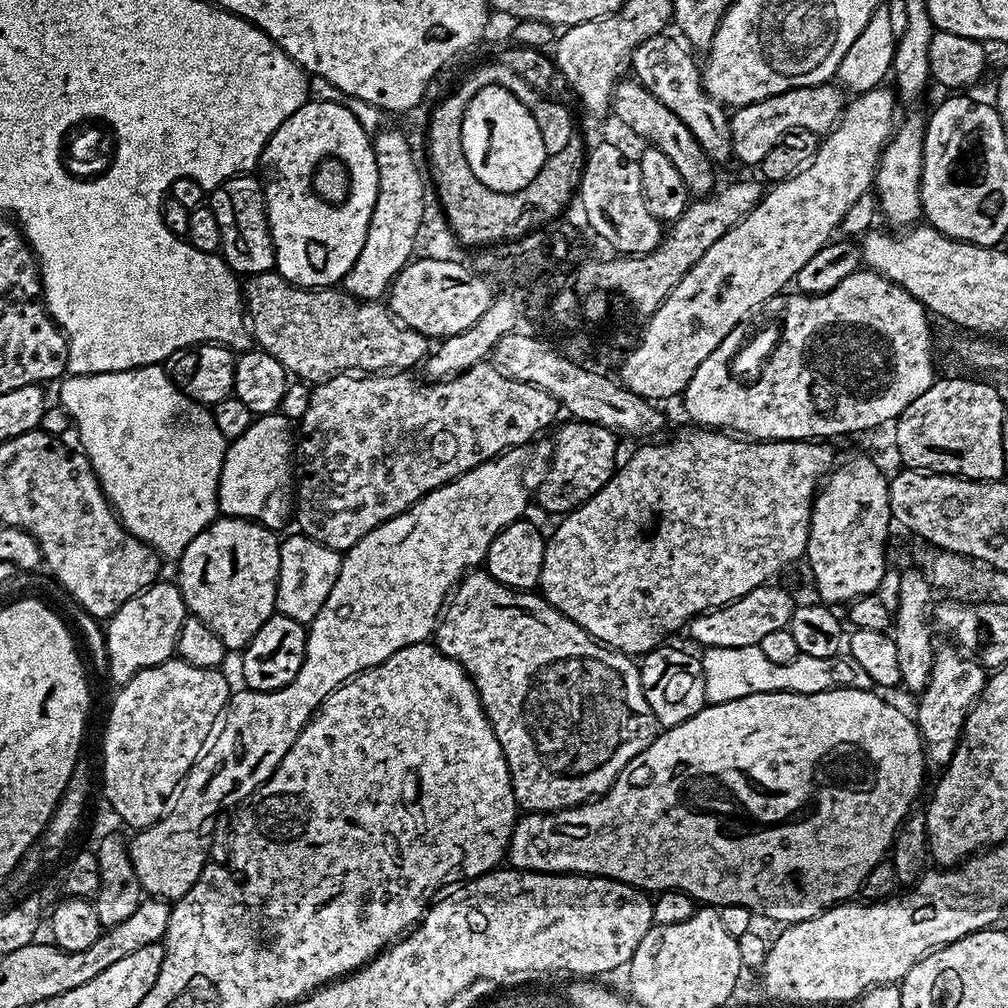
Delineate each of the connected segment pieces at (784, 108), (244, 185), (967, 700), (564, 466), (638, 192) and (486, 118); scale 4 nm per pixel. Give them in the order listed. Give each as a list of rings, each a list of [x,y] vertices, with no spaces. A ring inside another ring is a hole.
[[[832,82],[786,90],[785,93],[774,94],[765,100],[737,107],[730,116],[735,159],[758,166],[788,132],[827,134],[836,127],[836,121],[844,113],[845,107],[845,89]]]
[[[252,174],[231,176],[210,192],[210,207],[214,218],[218,218],[218,230],[222,230],[220,252],[229,268],[244,278],[271,272],[276,266],[276,251],[268,225],[268,203],[264,201],[264,184],[254,177]]]
[[[939,645],[935,649],[931,678],[926,689],[919,695],[918,712],[914,714],[921,740],[924,742],[925,757],[931,765],[938,765],[938,768],[948,767],[952,763],[963,736],[965,719],[976,704],[988,677],[983,667],[970,668],[971,659],[963,656],[955,645],[949,645]]]
[[[583,420],[567,423],[561,423],[555,429],[556,449],[552,452],[552,465],[548,468],[548,477],[541,482],[540,489],[534,492],[535,503],[537,500],[546,511],[559,514],[567,514],[586,503],[595,492],[602,490],[602,486],[606,486],[618,467],[617,433],[597,424],[585,424]]]
[[[602,142],[593,150],[591,147],[580,180],[578,200],[582,202],[582,208],[591,228],[599,235],[597,237],[618,250],[630,252],[632,255],[644,255],[656,249],[663,239],[664,228],[661,221],[656,220],[646,206],[644,191],[641,188],[639,161],[626,156],[620,147],[610,142]]]
[[[497,84],[486,86],[473,94],[473,100],[466,106],[462,118],[462,150],[465,151],[466,162],[474,172],[474,178],[484,183],[491,191],[516,192],[522,190],[528,183],[534,181],[538,170],[547,159],[548,151],[542,142],[542,130],[538,130],[538,122],[530,114],[508,88]]]

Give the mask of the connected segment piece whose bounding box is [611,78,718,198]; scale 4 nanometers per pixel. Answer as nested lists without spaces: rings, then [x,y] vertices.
[[[624,78],[612,92],[611,111],[636,136],[656,136],[655,147],[670,158],[674,170],[682,174],[682,182],[686,182],[689,193],[693,197],[703,198],[717,187],[716,172],[713,161],[702,150],[694,134],[683,124],[678,115],[667,109],[666,106],[637,83],[635,79]]]

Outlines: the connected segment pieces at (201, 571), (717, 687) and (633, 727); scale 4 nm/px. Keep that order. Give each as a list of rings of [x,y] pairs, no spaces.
[[[217,518],[178,558],[178,583],[185,609],[206,622],[222,638],[225,649],[247,648],[254,634],[276,612],[281,545],[276,536],[273,529],[254,520]]]
[[[738,646],[737,648],[707,648],[704,656],[699,657],[704,675],[704,699],[708,704],[734,702],[738,698],[746,698],[750,694],[763,692],[801,692],[814,694],[825,692],[831,688],[853,688],[869,691],[873,687],[870,674],[860,663],[854,662],[850,654],[837,654],[830,658],[810,658],[797,656],[794,662],[779,664],[770,662],[766,654],[762,654],[759,646]]]
[[[472,570],[465,575],[445,603],[436,625],[434,643],[442,654],[446,654],[451,660],[458,662],[465,674],[471,678],[472,685],[476,687],[476,693],[480,695],[480,705],[484,707],[484,713],[488,716],[490,726],[502,746],[502,754],[508,763],[508,773],[512,779],[512,789],[516,795],[517,805],[528,812],[561,812],[563,808],[575,808],[578,804],[586,804],[595,797],[605,795],[609,786],[618,778],[621,770],[630,762],[630,758],[634,758],[639,752],[646,750],[646,746],[650,746],[650,742],[658,735],[656,715],[650,710],[650,702],[646,702],[646,694],[642,690],[640,681],[640,670],[633,657],[596,643],[594,646],[596,656],[562,656],[562,658],[554,658],[554,660],[540,664],[540,644],[558,644],[556,640],[550,640],[550,638],[562,638],[562,634],[577,632],[579,628],[574,621],[566,618],[564,613],[549,604],[543,595],[532,590],[508,588],[486,570]]]

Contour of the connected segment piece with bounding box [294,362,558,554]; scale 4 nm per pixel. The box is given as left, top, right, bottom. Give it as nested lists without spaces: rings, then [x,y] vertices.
[[[491,362],[475,364],[472,368],[467,368],[465,372],[460,372],[447,380],[423,383],[419,384],[407,371],[389,370],[383,374],[337,374],[313,387],[316,389],[313,390],[312,397],[308,400],[308,409],[305,410],[300,424],[298,420],[298,483],[294,488],[294,524],[296,520],[297,526],[300,527],[297,529],[303,535],[343,554],[353,548],[362,538],[366,538],[370,530],[382,526],[382,522],[402,514],[407,508],[412,508],[426,494],[446,486],[451,480],[456,480],[462,474],[492,460],[507,448],[519,449],[524,446],[520,444],[534,439],[539,432],[546,431],[548,427],[551,429],[557,423],[558,405],[554,397],[546,394],[546,390],[538,386],[530,386],[512,380],[509,376],[503,376]]]

